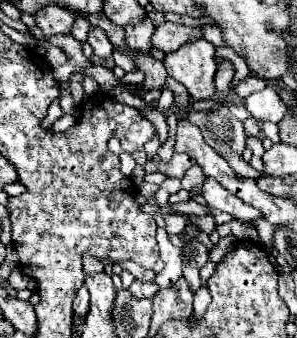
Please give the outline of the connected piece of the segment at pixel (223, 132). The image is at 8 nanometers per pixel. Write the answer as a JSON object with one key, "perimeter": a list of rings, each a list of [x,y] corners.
{"perimeter":[[[217,106],[207,112],[191,112],[187,118],[191,124],[201,128],[201,134],[209,146],[213,146],[239,176],[245,178],[261,178],[251,164],[241,160],[241,152],[245,150],[245,130],[243,122],[239,122],[227,106]]]}

